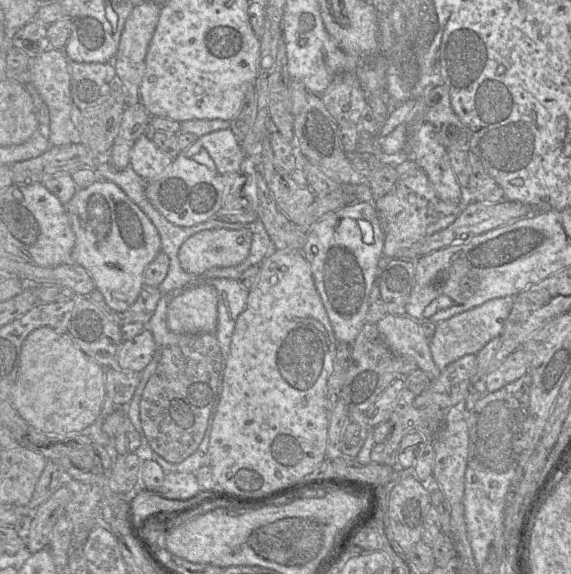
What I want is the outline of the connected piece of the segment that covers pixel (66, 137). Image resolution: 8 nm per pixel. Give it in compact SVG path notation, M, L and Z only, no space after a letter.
M49 48L31 59L30 82L40 94L49 110L49 129L47 137L51 146L61 146L78 142L78 131L72 121L71 111L75 104L70 94L70 60L62 50Z

